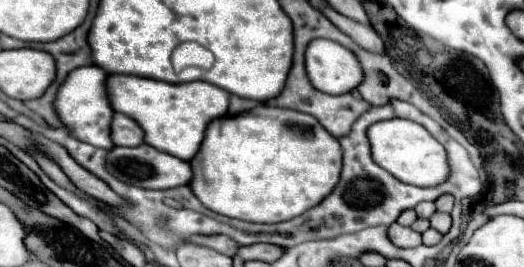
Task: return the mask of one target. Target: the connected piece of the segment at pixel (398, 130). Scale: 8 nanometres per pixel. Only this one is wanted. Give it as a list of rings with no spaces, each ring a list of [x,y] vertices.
[[[399,117],[379,121],[367,129],[367,139],[371,145],[373,161],[381,165],[385,171],[389,171],[393,177],[397,177],[399,181],[417,187],[431,187],[447,179],[449,167],[447,167],[445,149],[419,123],[413,123],[409,119],[399,119]]]

